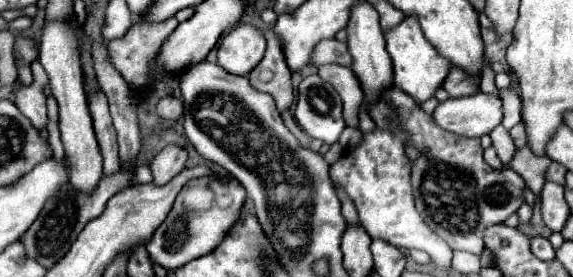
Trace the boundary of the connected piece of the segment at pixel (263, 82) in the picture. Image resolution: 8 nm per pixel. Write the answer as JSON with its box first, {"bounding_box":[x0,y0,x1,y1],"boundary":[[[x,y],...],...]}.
{"bounding_box":[248,30,294,112],"boundary":[[[268,30],[264,32],[264,36],[268,40],[266,54],[258,62],[258,66],[248,74],[248,80],[256,90],[268,92],[274,98],[278,112],[284,112],[292,106],[292,100],[294,100],[292,84],[290,84],[290,70],[282,54],[280,40],[274,36],[274,32]]]}

